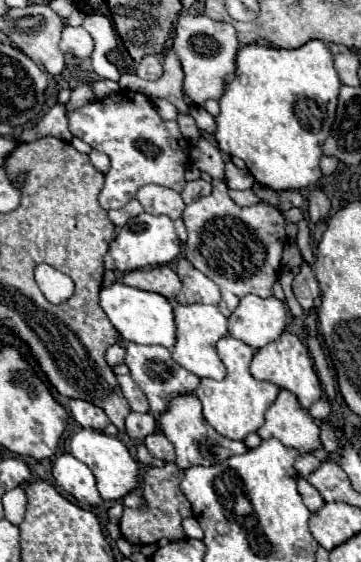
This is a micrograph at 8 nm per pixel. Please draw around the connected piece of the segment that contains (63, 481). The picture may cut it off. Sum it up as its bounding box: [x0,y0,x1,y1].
[52,454,102,506]

